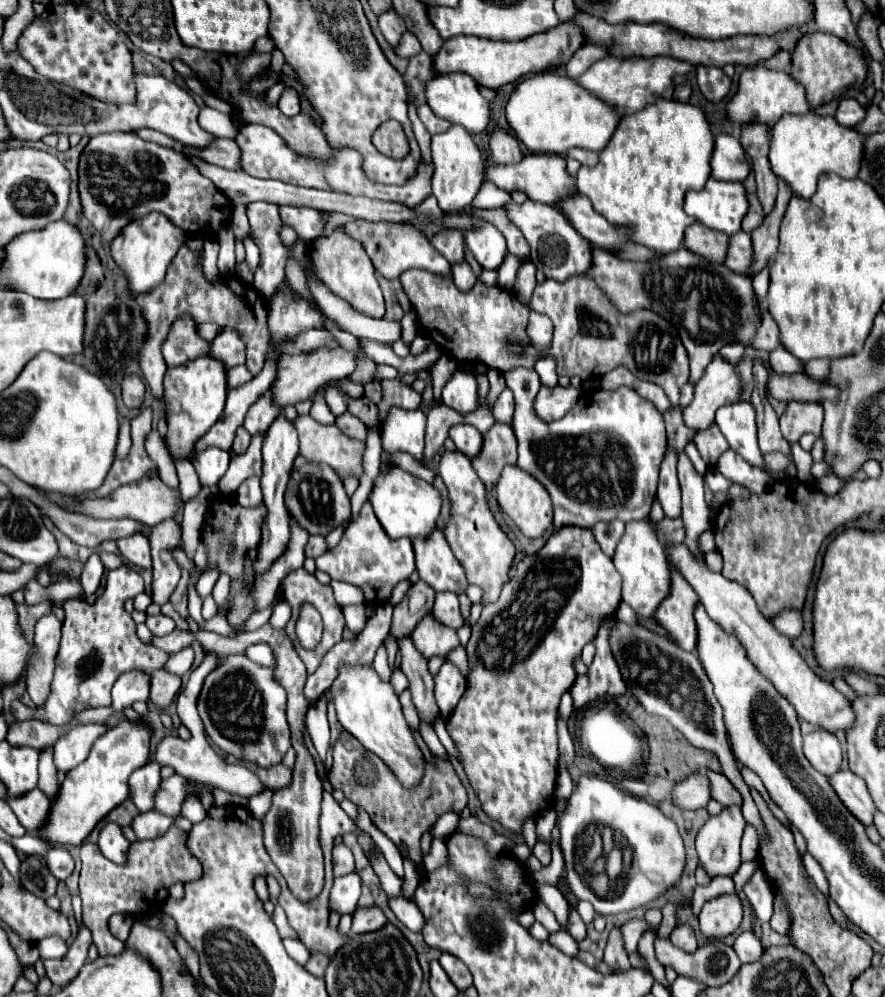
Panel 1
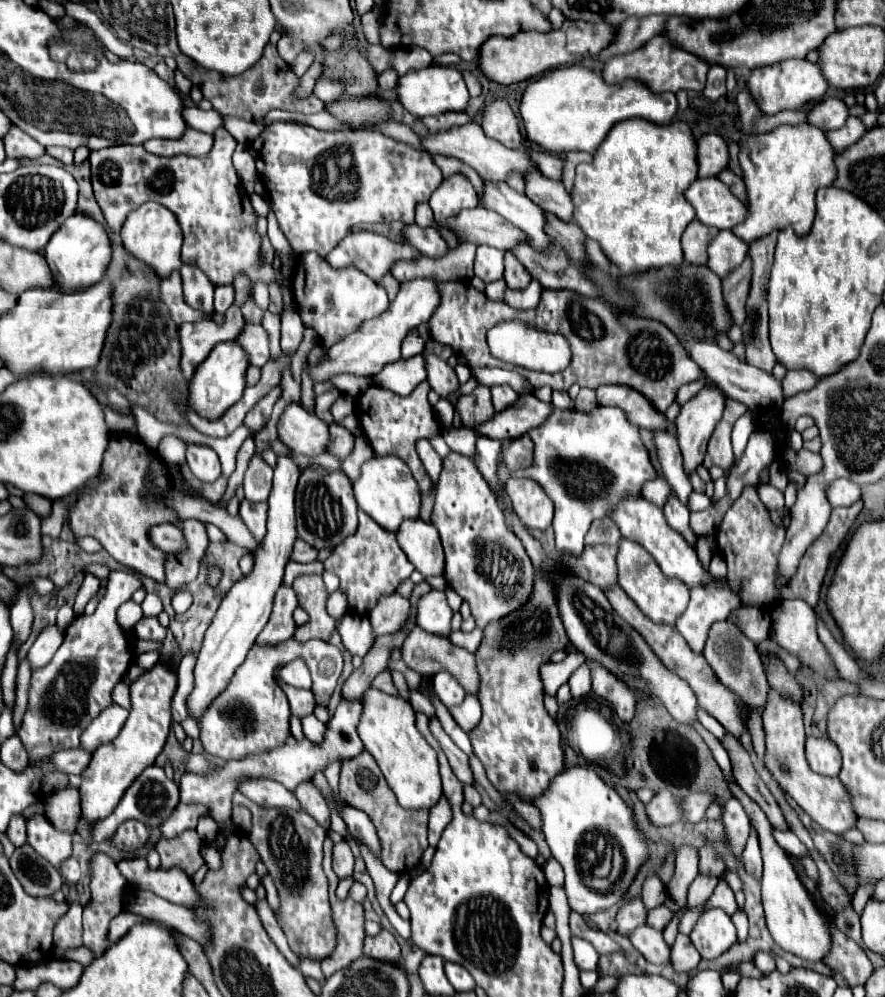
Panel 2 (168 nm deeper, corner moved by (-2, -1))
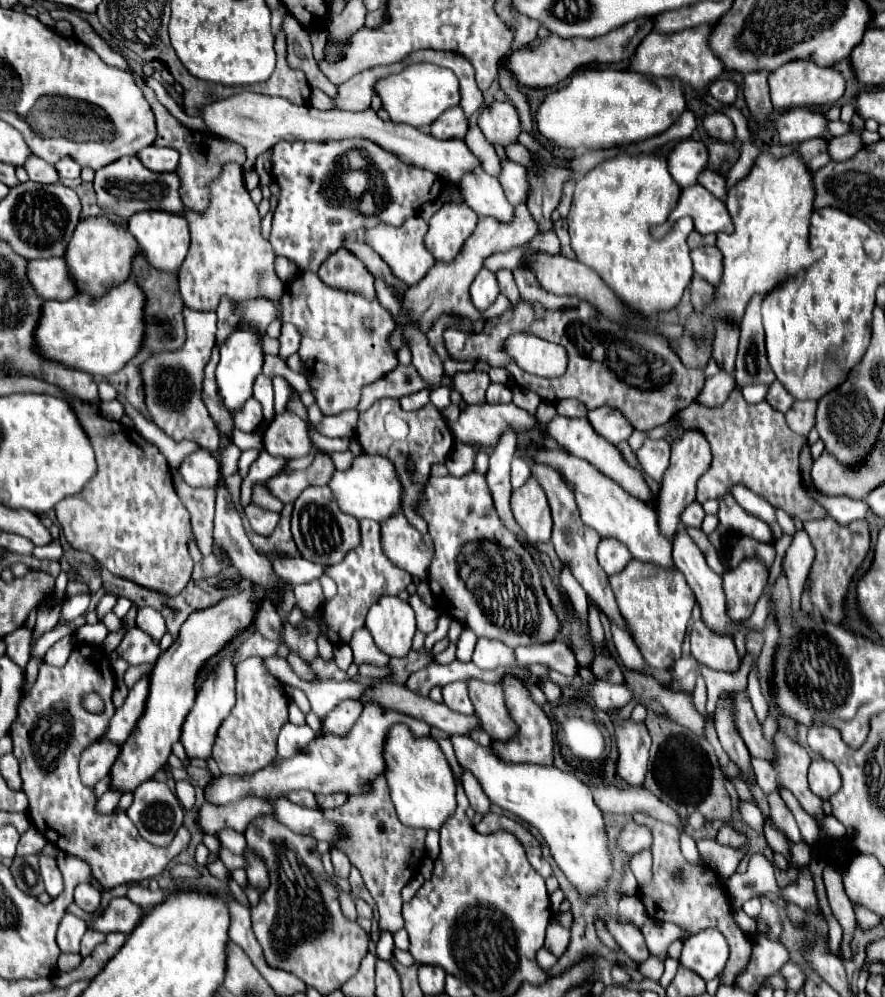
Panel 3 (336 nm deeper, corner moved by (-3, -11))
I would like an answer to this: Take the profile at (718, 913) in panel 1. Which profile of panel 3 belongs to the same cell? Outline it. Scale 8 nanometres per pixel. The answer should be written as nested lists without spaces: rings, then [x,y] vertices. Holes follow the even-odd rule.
[[[703,929],[685,941],[679,963],[709,981],[723,971],[727,957],[729,945],[719,929]]]

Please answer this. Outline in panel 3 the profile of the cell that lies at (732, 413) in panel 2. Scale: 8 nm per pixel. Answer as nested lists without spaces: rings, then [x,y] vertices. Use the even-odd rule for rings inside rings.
[[[733,389],[727,401],[719,407],[705,407],[699,401],[693,401],[689,407],[681,409],[681,429],[669,435],[667,441],[677,439],[689,429],[689,413],[697,413],[695,427],[705,433],[713,451],[709,471],[697,481],[699,503],[729,493],[733,483],[743,483],[751,491],[765,497],[773,507],[781,507],[789,515],[797,515],[803,523],[827,517],[825,509],[805,493],[801,483],[799,451],[807,439],[797,437],[789,427],[785,427],[783,413],[773,409],[767,401],[747,403],[741,395],[741,389]]]

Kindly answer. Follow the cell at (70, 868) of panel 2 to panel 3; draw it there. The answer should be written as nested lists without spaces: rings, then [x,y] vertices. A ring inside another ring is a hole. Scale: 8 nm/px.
[[[79,883],[79,885],[75,887],[75,903],[77,903],[81,909],[93,913],[93,911],[97,911],[97,907],[99,907],[99,891],[93,889],[89,883]]]

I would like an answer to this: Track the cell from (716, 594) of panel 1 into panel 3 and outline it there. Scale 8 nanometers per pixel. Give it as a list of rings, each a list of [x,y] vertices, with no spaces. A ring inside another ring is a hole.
[[[529,447],[527,453],[529,451],[533,453],[535,461],[543,461],[543,463],[563,471],[563,475],[575,485],[575,501],[577,501],[581,519],[585,525],[593,527],[599,533],[599,537],[603,537],[603,539],[611,537],[611,539],[625,543],[629,553],[633,555],[633,559],[637,559],[641,563],[653,563],[661,569],[673,569],[675,567],[673,557],[671,557],[671,541],[659,531],[657,513],[653,507],[631,497],[627,491],[623,491],[621,485],[615,485],[615,481],[611,481],[601,471],[597,471],[585,459],[573,457],[561,449],[547,451],[543,447],[539,447],[539,449]]]

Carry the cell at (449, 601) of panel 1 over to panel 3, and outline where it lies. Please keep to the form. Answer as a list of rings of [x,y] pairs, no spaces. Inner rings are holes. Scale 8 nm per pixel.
[[[411,595],[409,605],[415,609],[415,617],[417,617],[417,629],[423,633],[431,633],[437,627],[437,621],[441,617],[441,609],[439,607],[429,607],[425,605],[417,595]]]

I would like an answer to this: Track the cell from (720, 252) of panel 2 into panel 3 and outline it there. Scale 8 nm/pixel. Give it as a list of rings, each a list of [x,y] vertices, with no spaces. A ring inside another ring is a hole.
[[[699,247],[691,251],[693,269],[705,281],[717,285],[723,273],[723,253],[717,247]]]

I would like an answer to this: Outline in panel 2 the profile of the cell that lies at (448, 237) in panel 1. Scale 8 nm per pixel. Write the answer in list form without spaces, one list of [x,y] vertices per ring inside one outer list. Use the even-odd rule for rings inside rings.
[[[412,223],[402,229],[402,237],[404,237],[404,243],[408,243],[410,247],[414,247],[426,257],[442,257],[448,253],[446,241],[440,237],[440,233],[434,227],[422,229],[416,223]]]

